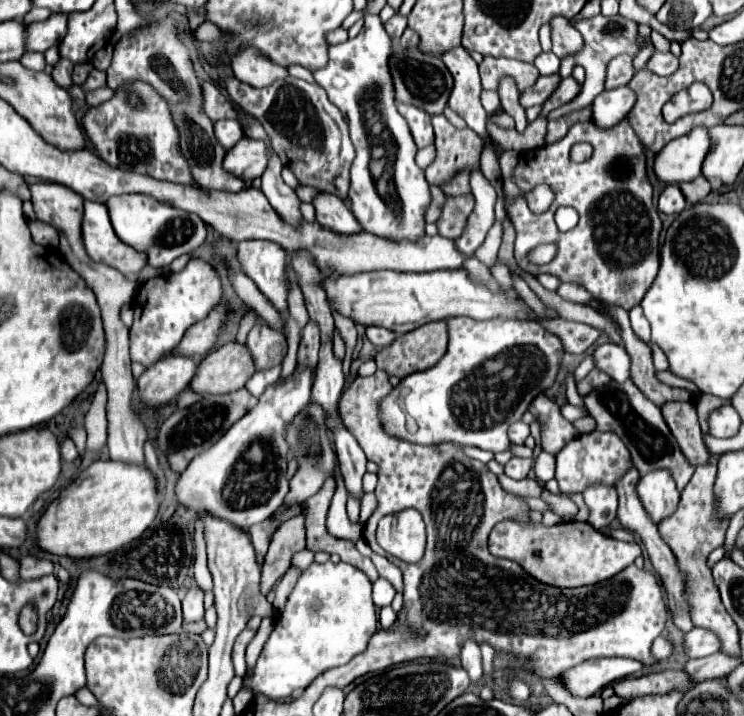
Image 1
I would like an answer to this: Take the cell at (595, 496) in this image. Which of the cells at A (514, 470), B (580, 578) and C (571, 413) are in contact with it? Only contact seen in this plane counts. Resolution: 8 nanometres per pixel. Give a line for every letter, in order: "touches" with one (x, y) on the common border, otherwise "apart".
A: apart
B: touches (592, 526)
C: apart

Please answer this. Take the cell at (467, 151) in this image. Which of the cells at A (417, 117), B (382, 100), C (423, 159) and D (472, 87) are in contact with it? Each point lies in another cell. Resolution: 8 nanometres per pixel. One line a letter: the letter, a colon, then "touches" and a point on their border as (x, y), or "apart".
A: touches (432, 129)
B: touches (426, 178)
C: touches (434, 156)
D: touches (474, 130)

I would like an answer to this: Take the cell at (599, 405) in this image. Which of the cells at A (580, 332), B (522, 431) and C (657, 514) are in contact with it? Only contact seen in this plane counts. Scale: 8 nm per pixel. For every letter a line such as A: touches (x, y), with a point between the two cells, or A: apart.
A: apart
B: apart
C: touches (661, 469)

